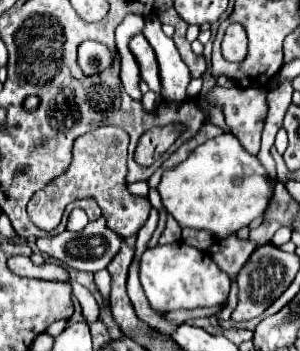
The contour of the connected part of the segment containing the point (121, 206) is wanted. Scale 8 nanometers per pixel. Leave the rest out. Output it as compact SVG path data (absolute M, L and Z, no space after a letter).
M102 125L74 141L72 147L72 163L70 167L58 175L58 179L52 179L46 187L36 191L28 203L28 215L34 225L38 225L44 231L50 231L50 209L64 209L68 203L76 199L88 199L94 197L102 209L102 215L106 223L114 233L122 235L122 239L138 233L138 229L148 219L148 213L152 205L148 199L132 197L126 191L126 149L128 149L128 133L114 125Z

